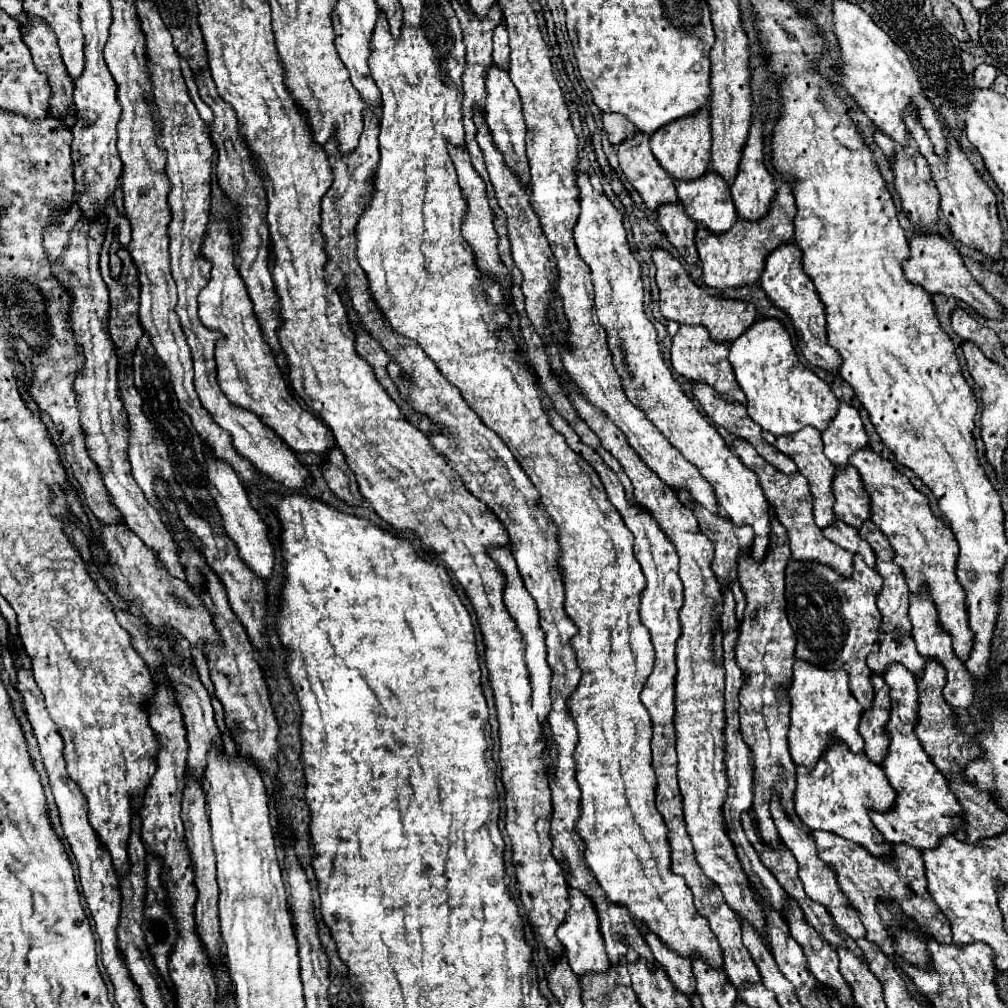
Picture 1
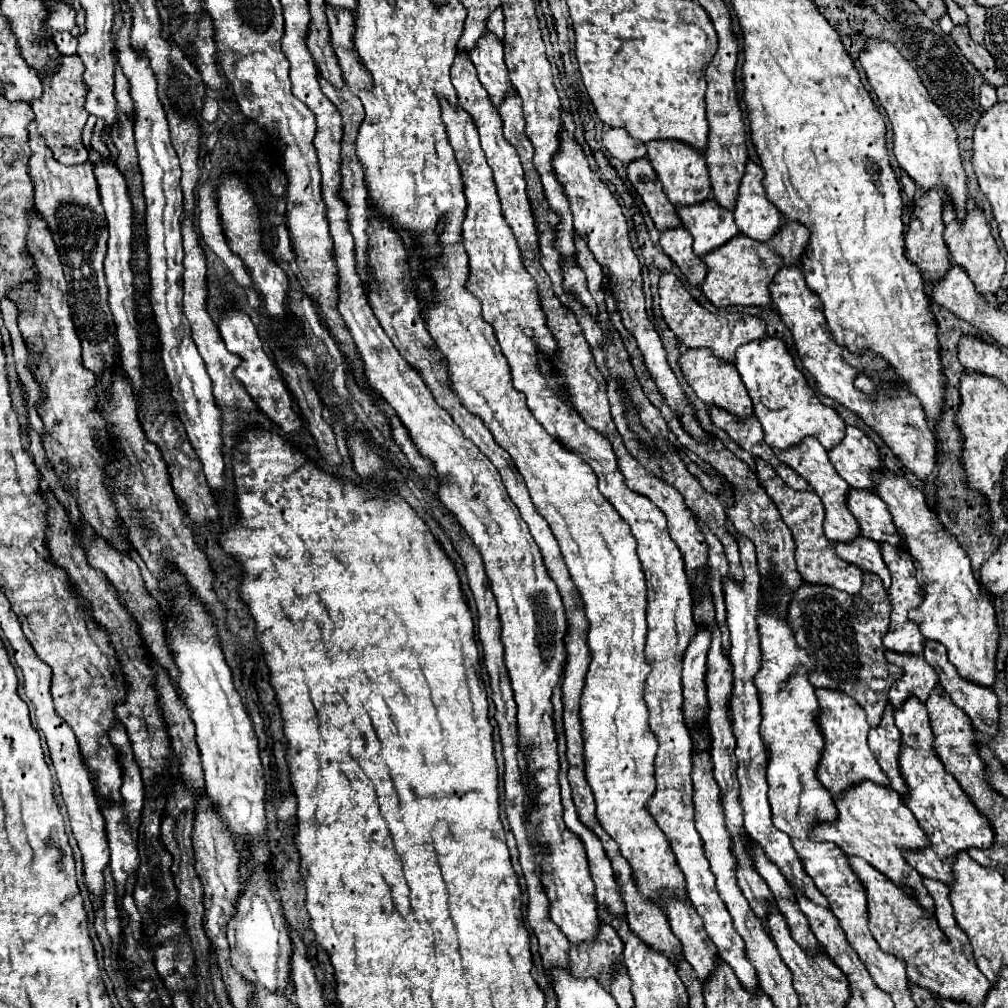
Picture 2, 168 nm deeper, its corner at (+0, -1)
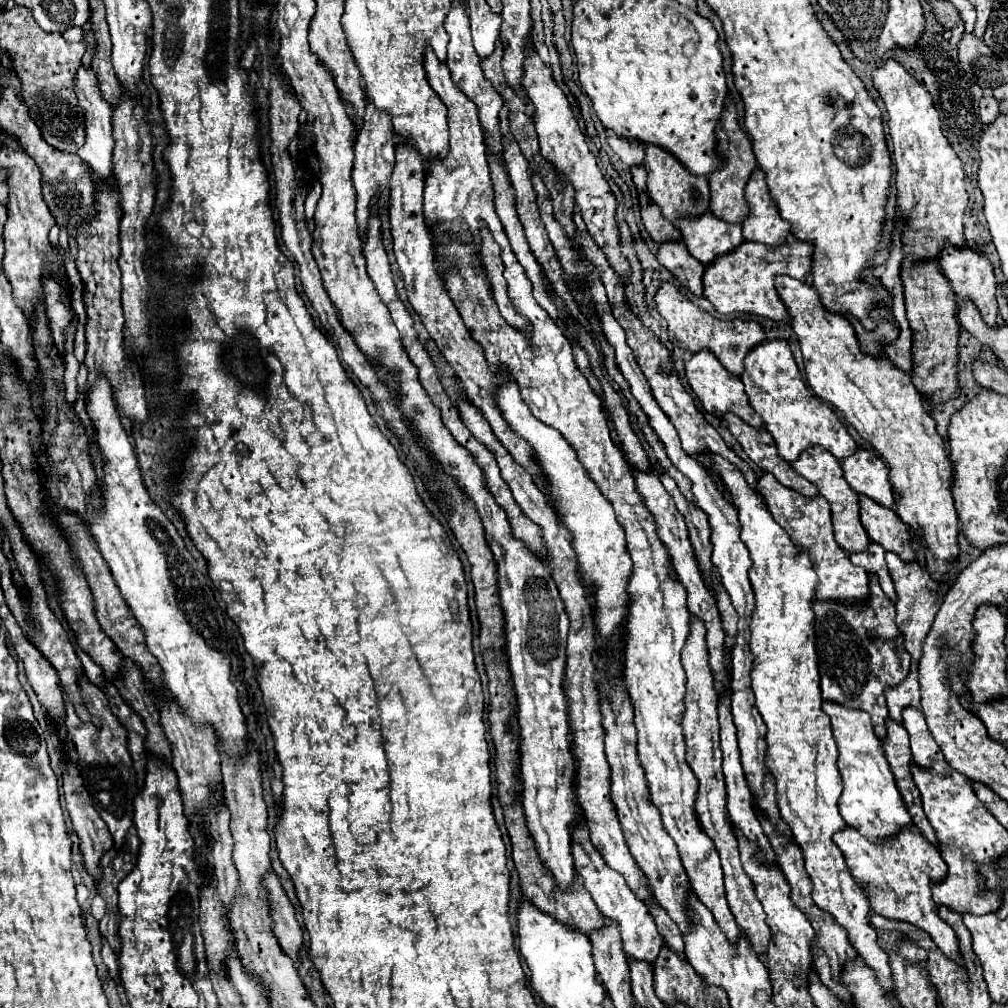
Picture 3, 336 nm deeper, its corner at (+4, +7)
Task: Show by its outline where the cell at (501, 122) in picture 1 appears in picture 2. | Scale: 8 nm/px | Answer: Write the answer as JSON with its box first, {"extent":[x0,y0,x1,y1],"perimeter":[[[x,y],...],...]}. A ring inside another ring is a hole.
{"extent":[469,32,515,110],"perimeter":[[[485,32],[469,56],[493,106],[499,110],[505,98],[515,94],[513,84],[509,82],[509,70],[503,60],[503,44],[491,32]]]}

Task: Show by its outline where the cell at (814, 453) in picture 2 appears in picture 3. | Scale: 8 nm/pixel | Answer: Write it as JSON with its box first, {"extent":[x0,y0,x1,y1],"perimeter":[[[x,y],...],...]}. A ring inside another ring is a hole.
{"extent":[791,446,869,554],"perimeter":[[[813,446],[813,448],[805,450],[799,456],[799,460],[795,460],[791,466],[803,478],[807,478],[809,482],[813,482],[817,486],[819,494],[831,504],[831,510],[833,510],[833,528],[835,528],[835,540],[837,540],[837,544],[843,550],[847,550],[849,554],[851,552],[867,550],[867,546],[869,546],[869,534],[865,532],[865,528],[863,528],[863,524],[859,520],[859,494],[855,490],[851,490],[851,486],[845,482],[843,470],[841,470],[841,464],[837,462],[837,458],[833,458],[833,454],[829,454],[827,450]]]}

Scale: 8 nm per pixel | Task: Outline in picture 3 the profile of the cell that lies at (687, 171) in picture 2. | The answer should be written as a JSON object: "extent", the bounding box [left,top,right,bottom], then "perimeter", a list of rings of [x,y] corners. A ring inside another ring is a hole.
{"extent":[645,146,709,220],"perimeter":[[[647,146],[645,170],[647,170],[647,194],[661,208],[665,220],[693,220],[709,210],[709,182],[705,176],[693,176],[687,168],[659,146]]]}

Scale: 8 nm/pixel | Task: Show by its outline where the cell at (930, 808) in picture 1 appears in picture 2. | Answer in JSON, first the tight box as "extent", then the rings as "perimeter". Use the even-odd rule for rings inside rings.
{"extent":[895,698,993,884],"perimeter":[[[917,698],[905,700],[901,708],[895,710],[895,724],[901,732],[901,754],[899,754],[899,768],[901,776],[907,784],[905,804],[915,814],[919,826],[925,830],[925,836],[929,838],[929,846],[925,850],[905,850],[905,860],[927,878],[941,880],[945,884],[953,882],[951,876],[951,862],[957,852],[967,850],[971,846],[975,848],[987,848],[993,844],[993,830],[991,824],[979,810],[975,810],[973,802],[957,780],[945,772],[939,756],[933,750],[933,732],[929,726],[929,716],[925,710],[925,704]]]}

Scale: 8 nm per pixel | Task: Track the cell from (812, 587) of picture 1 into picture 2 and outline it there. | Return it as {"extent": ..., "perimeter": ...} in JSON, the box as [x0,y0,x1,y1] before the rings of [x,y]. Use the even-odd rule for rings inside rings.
{"extent":[789,572,903,726],"perimeter":[[[863,572],[863,588],[859,594],[845,594],[841,590],[833,590],[831,586],[809,586],[809,582],[803,582],[799,590],[793,594],[791,604],[789,604],[789,626],[795,632],[797,646],[803,648],[811,662],[815,664],[815,670],[809,672],[809,682],[813,686],[821,688],[831,688],[831,690],[841,690],[855,698],[863,710],[867,712],[869,726],[877,726],[883,714],[883,708],[887,704],[887,690],[889,686],[903,674],[897,666],[887,664],[883,652],[881,638],[885,636],[889,628],[889,600],[887,592],[883,588],[883,582],[879,576],[873,576],[869,572]]]}

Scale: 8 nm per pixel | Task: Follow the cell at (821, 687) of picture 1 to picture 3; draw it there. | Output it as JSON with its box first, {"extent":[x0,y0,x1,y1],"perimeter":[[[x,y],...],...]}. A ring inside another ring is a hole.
{"extent":[823,702,913,842],"perimeter":[[[823,702],[823,710],[831,718],[833,736],[839,748],[837,766],[843,776],[843,794],[839,798],[839,812],[843,820],[851,828],[861,832],[865,838],[871,838],[873,842],[885,840],[901,832],[903,828],[911,826],[913,820],[905,810],[905,802],[897,790],[893,772],[885,760],[881,740],[873,732],[871,716],[863,710],[851,710],[835,702]]]}

